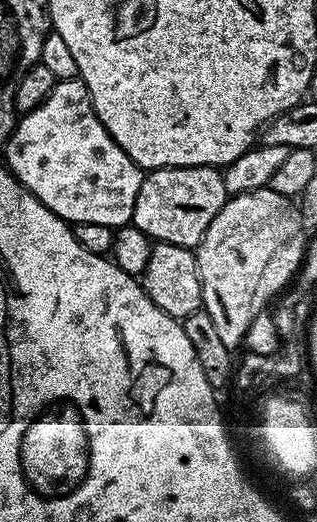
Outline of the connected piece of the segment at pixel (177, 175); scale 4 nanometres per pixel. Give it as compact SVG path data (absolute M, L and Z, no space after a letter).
M217 167L155 168L147 171L142 177L140 194L136 194L132 224L145 236L150 237L151 241L194 250L204 238L208 226L212 226L212 218L216 218L216 214L220 214L220 210L226 205L227 199L228 193L224 186L224 178Z

